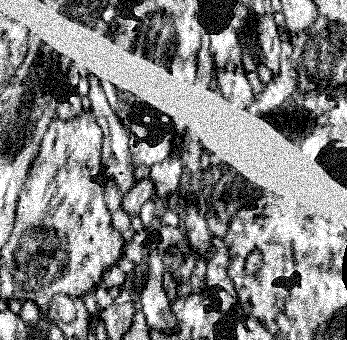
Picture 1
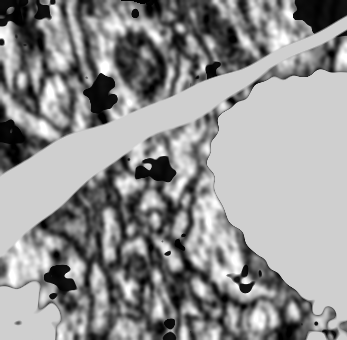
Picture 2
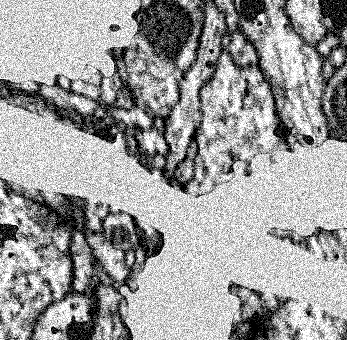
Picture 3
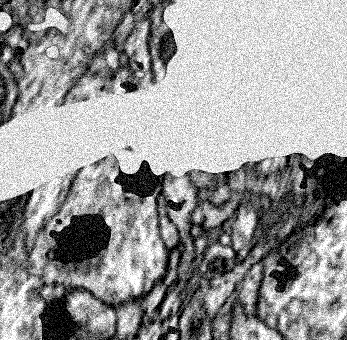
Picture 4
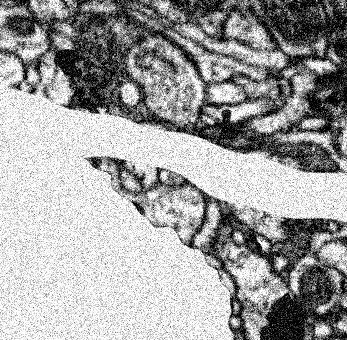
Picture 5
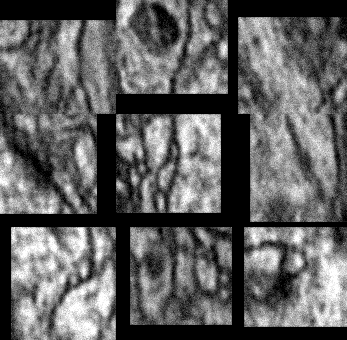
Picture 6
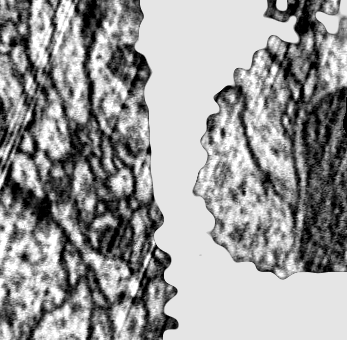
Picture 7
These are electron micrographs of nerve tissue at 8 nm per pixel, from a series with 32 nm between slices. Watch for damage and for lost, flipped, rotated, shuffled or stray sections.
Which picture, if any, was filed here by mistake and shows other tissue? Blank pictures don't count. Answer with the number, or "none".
5

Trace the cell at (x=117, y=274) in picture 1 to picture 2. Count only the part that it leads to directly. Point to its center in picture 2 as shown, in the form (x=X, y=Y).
(x=201, y=288)

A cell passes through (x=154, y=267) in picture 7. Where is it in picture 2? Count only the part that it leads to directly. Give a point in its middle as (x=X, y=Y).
(x=189, y=309)

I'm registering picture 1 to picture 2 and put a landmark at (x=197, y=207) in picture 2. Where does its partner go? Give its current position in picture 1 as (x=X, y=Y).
(x=102, y=211)

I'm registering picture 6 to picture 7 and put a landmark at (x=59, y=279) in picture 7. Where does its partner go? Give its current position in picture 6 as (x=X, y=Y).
(x=86, y=254)

